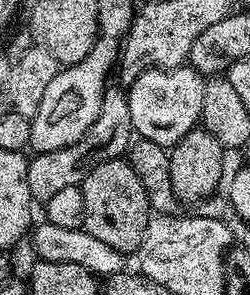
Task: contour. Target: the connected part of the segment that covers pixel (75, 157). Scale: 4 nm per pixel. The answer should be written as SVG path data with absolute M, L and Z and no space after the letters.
M116 86L109 87L94 126L90 126L90 130L86 130L86 134L77 144L71 144L62 150L53 152L41 152L28 160L28 181L33 201L46 201L66 186L83 184L85 174L94 170L94 166L107 160L121 159L127 153L133 140L134 133L130 122L128 97L122 94L121 89L119 92Z

